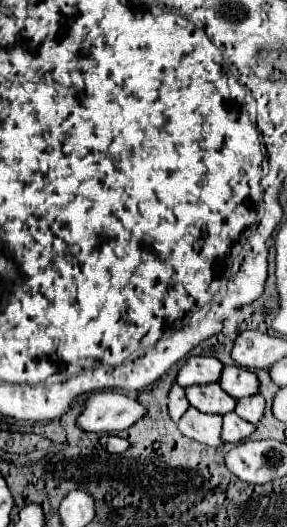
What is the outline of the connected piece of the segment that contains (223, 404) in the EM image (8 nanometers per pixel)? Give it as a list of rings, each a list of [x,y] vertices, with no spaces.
[[[218,383],[208,385],[194,385],[186,389],[186,399],[192,407],[196,407],[202,413],[230,413],[236,407],[236,399],[232,399],[228,393],[222,391]]]

